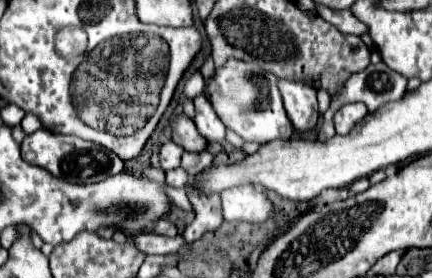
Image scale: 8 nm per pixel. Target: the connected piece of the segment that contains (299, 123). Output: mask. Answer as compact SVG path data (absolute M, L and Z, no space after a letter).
M285 81L283 85L279 85L279 89L293 127L301 133L315 129L321 115L317 105L317 89L295 81Z

